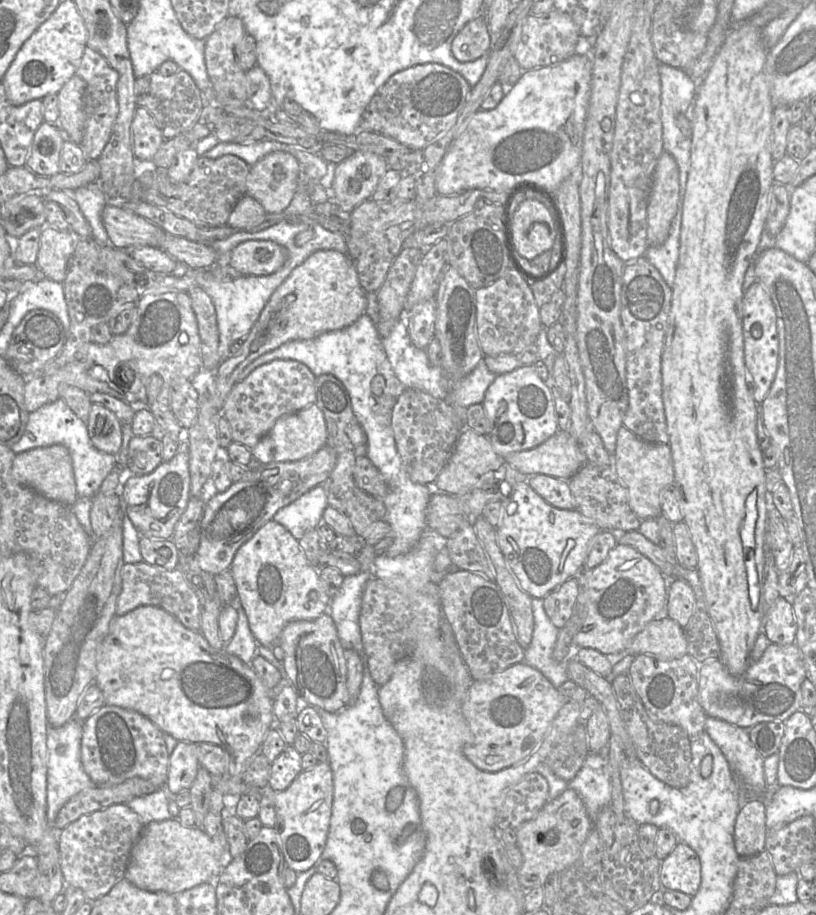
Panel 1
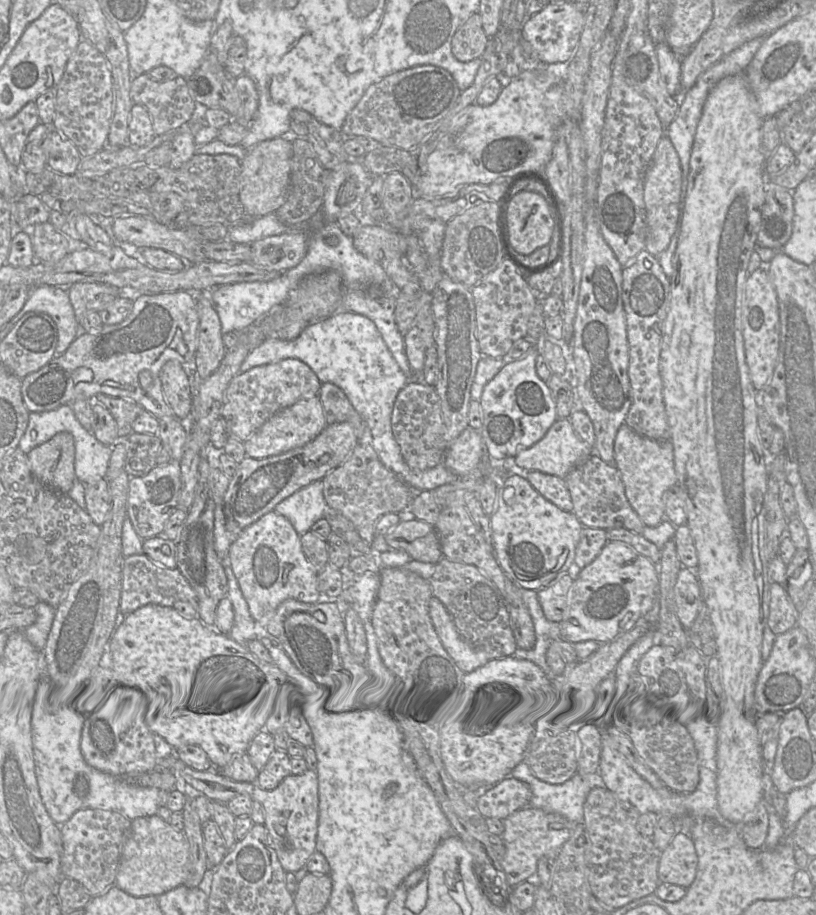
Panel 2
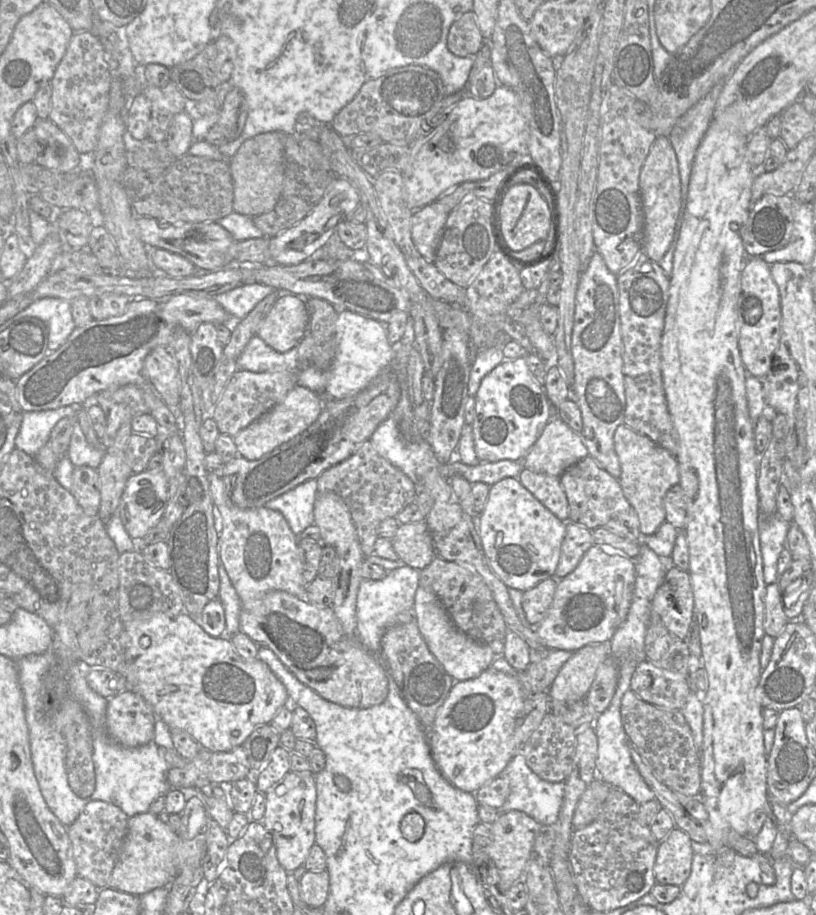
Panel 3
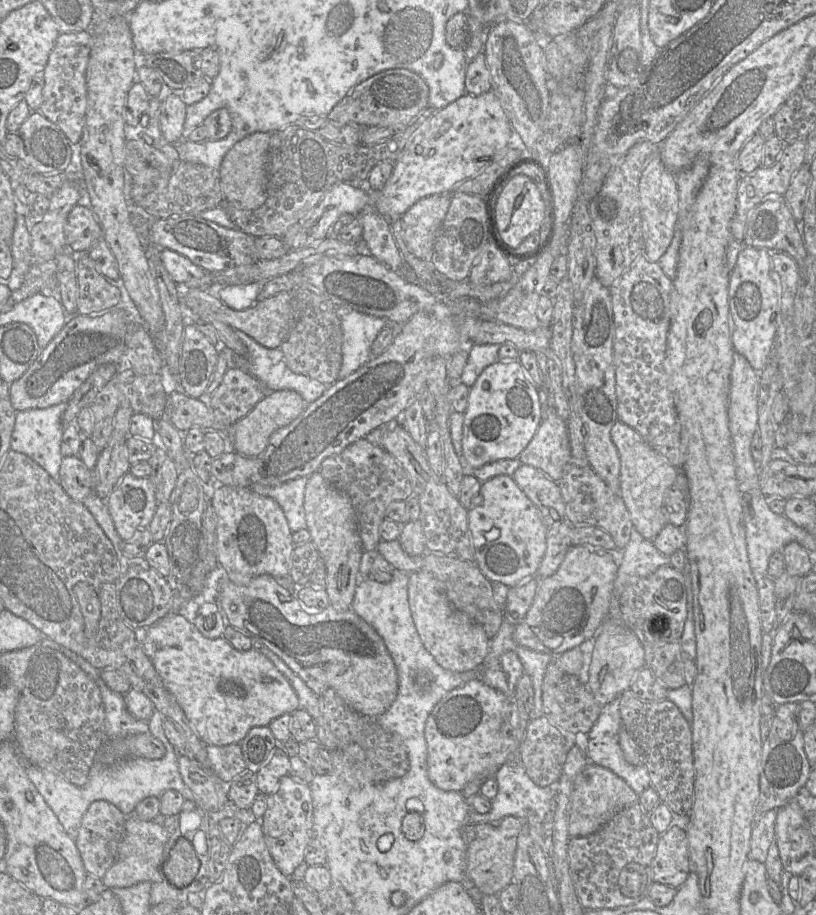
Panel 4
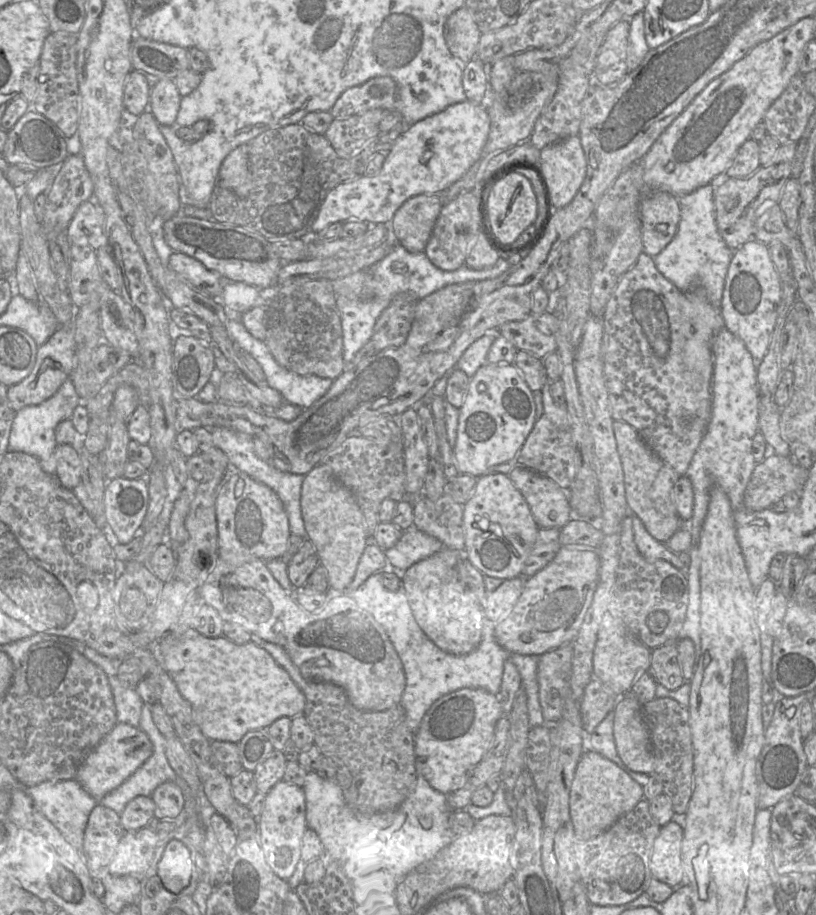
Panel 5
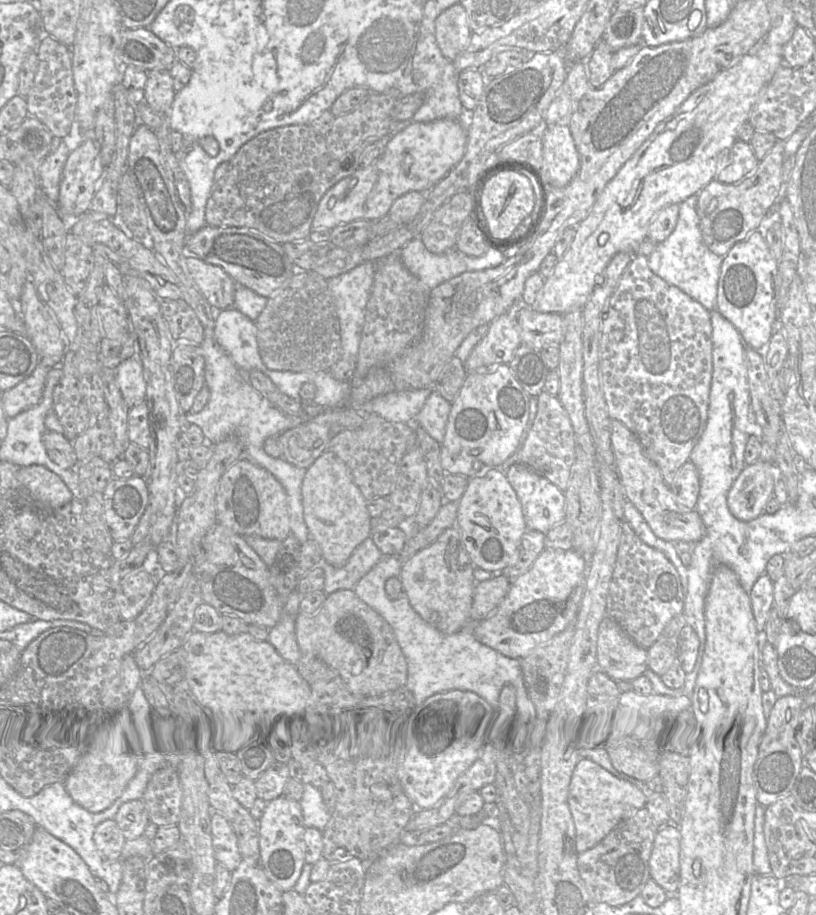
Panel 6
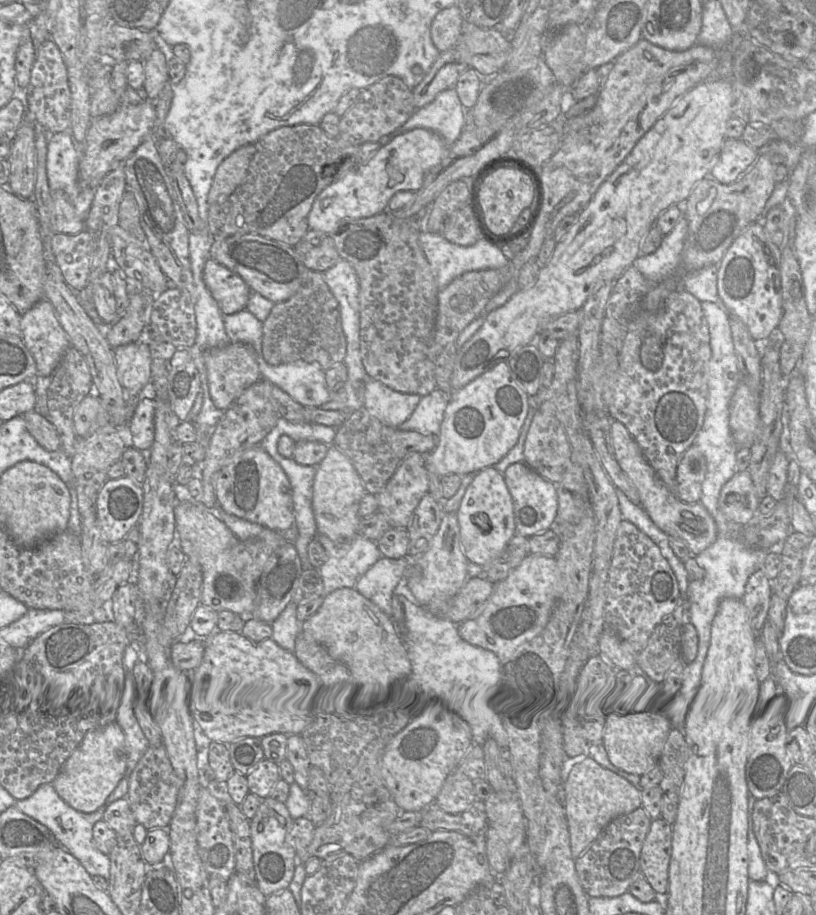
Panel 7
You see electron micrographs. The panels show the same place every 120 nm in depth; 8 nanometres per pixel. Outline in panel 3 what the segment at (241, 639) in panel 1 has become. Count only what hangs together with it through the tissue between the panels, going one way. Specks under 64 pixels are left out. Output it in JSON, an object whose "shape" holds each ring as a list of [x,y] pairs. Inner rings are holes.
{"shape":[[[219,554],[219,580],[220,588],[218,599],[223,605],[224,614],[226,617],[226,629],[223,637],[229,639],[240,631],[239,629],[239,617],[242,609],[241,600],[229,578],[227,570],[221,560]]]}

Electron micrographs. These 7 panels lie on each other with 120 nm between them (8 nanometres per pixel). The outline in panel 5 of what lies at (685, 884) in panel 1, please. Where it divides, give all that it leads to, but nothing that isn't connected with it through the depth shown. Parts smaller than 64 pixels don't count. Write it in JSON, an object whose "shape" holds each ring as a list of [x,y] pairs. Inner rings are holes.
{"shape":[[[670,821],[660,828],[654,841],[650,860],[652,877],[670,887],[676,886],[684,878],[681,859],[683,832],[684,829],[677,823]]]}

